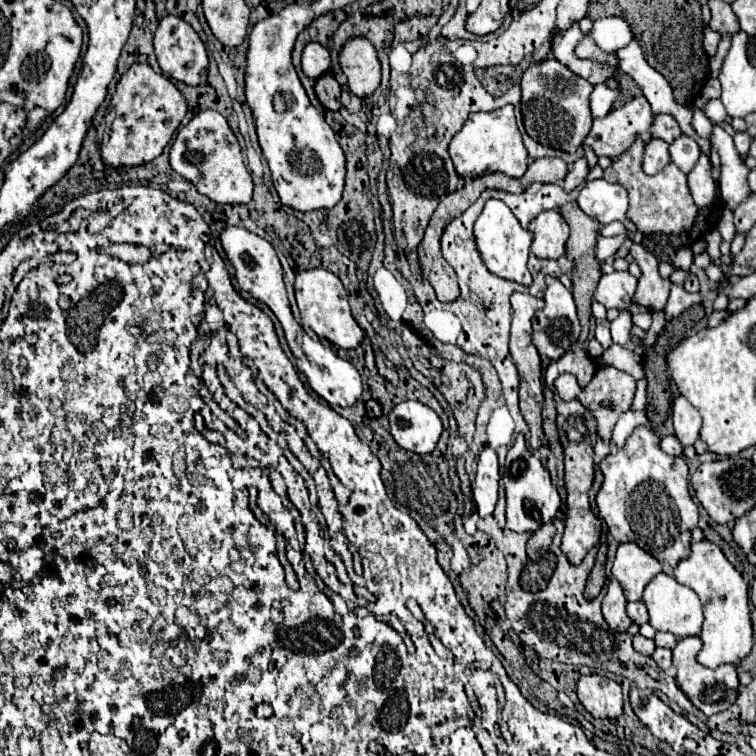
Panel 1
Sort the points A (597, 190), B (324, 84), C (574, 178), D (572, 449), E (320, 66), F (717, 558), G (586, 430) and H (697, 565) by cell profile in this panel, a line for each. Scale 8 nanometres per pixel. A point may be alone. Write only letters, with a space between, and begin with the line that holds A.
A
B
C
D G
E
F H

